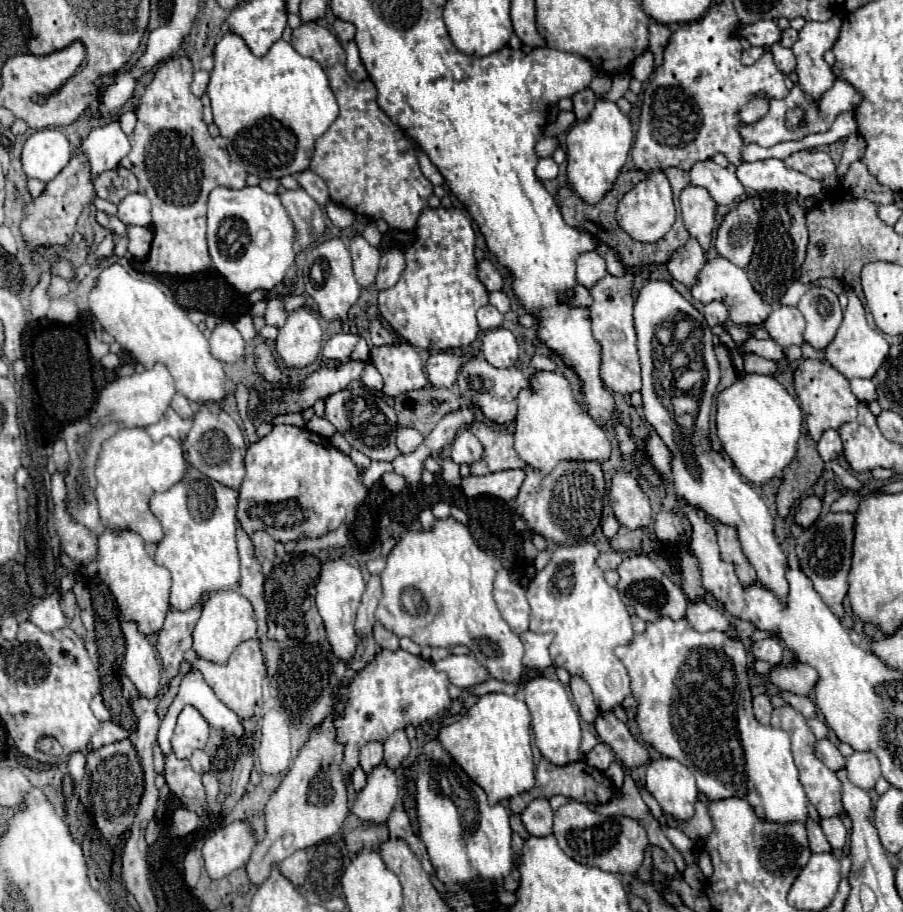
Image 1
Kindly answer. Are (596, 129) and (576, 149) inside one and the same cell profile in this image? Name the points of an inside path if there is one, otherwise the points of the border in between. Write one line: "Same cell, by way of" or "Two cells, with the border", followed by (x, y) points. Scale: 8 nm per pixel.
Same cell, by way of (582, 157)

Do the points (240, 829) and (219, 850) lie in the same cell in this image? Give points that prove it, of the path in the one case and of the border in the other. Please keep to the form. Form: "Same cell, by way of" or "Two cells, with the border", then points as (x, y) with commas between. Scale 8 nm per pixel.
Same cell, by way of (223, 843)

